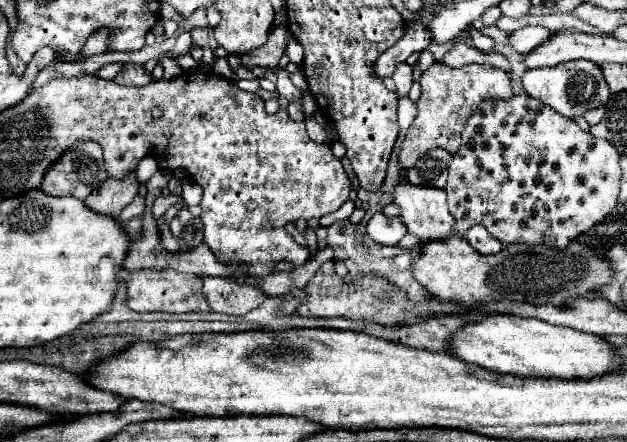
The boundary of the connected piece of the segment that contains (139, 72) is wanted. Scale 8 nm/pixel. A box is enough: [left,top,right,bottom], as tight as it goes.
[113,63,153,87]

